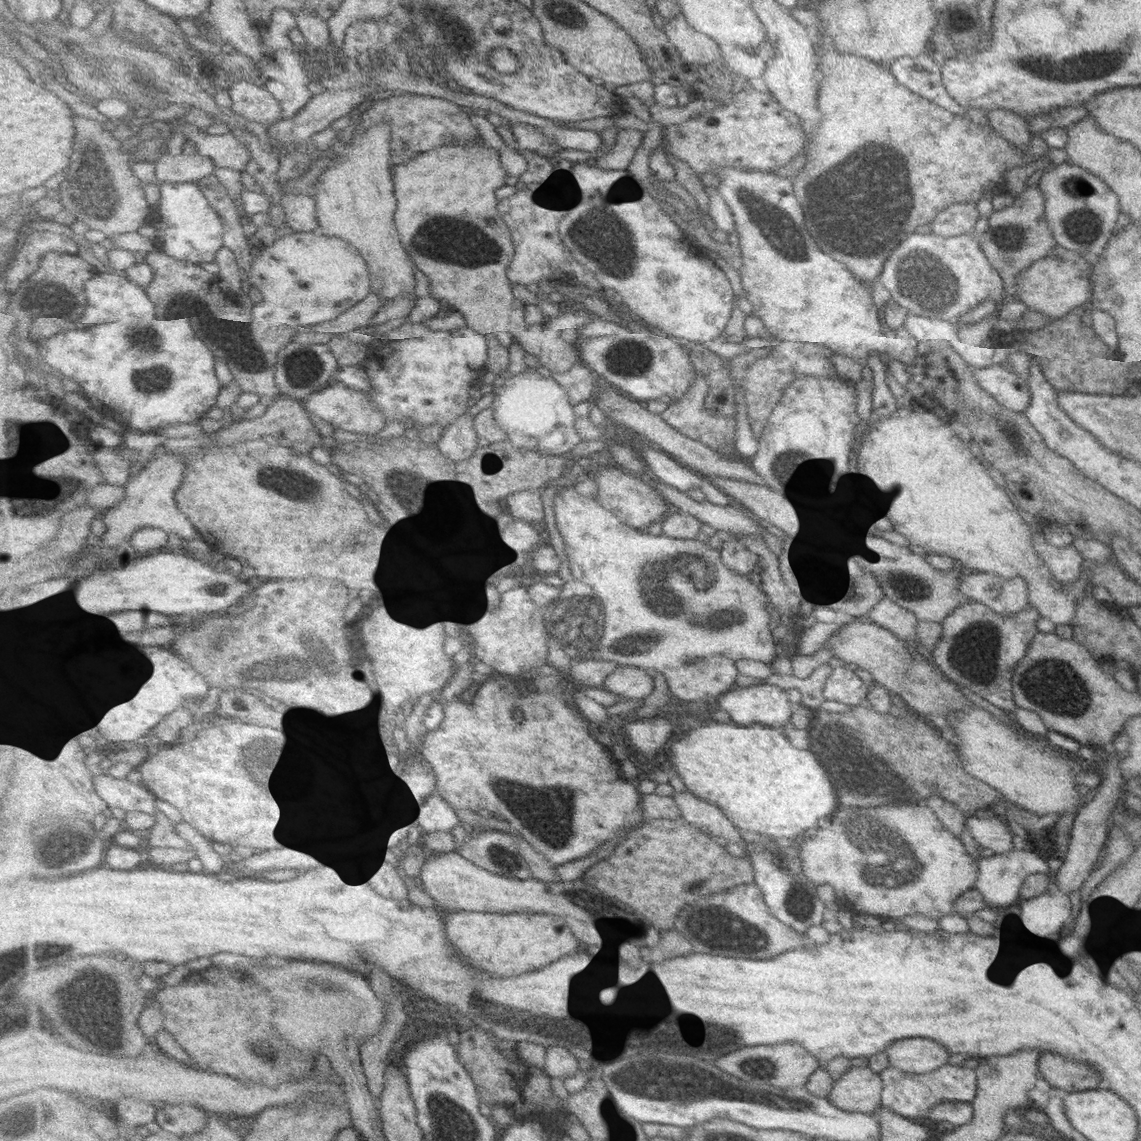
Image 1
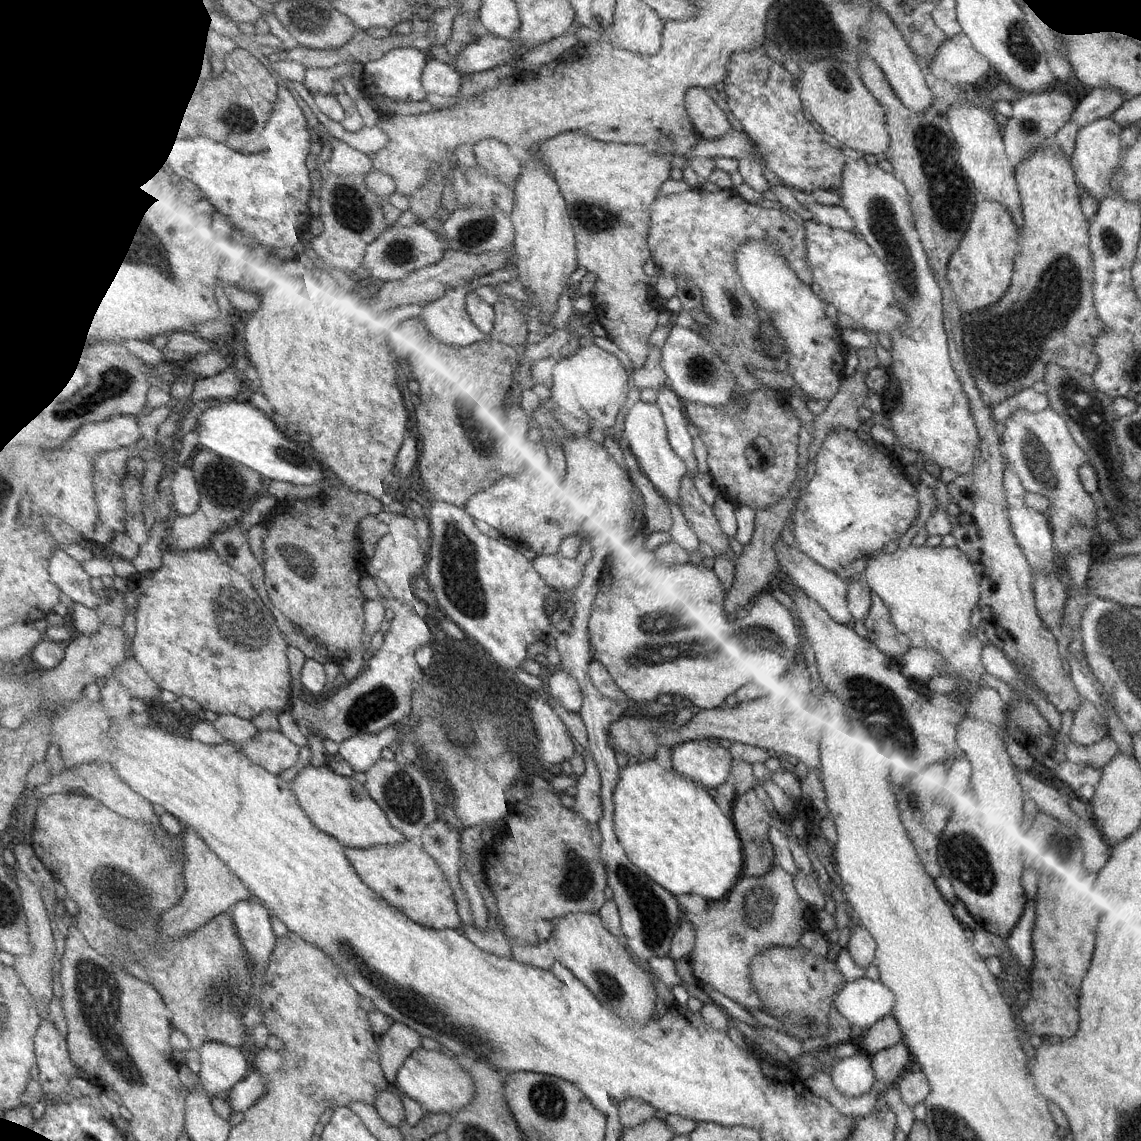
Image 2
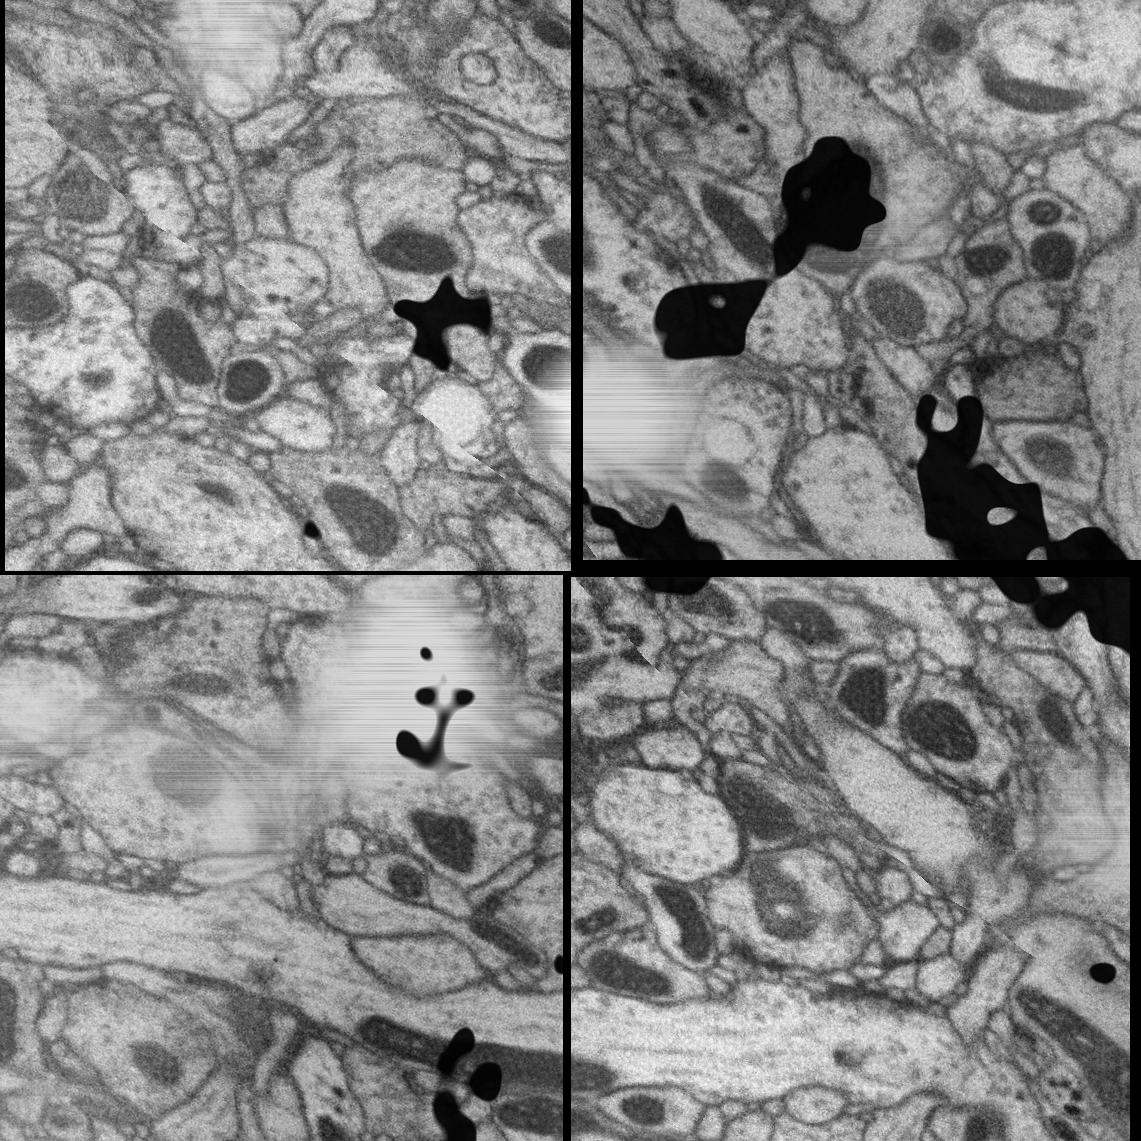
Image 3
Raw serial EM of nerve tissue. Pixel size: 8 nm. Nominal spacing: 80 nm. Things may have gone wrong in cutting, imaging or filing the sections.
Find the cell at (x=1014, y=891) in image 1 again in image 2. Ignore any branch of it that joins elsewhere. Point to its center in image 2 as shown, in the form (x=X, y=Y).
(x=863, y=1002)

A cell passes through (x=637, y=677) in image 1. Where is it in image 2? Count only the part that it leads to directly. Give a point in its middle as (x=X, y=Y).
(x=564, y=688)

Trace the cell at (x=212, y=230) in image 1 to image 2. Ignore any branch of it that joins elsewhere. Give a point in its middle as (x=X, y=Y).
(x=398, y=76)

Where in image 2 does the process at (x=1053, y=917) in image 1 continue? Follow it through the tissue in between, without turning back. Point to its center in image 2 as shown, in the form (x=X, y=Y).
(x=852, y=1076)

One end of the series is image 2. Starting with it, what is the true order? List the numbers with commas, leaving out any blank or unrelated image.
2, 3, 1

